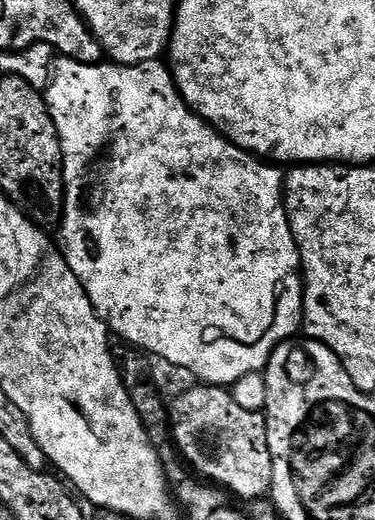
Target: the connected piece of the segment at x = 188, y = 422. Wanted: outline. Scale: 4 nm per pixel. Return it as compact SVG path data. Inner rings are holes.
M203 383L195 387L197 389L186 390L176 402L171 402L170 405L172 439L180 457L187 462L193 474L199 475L205 482L217 481L218 484L225 485L230 492L245 497L245 502L251 503L257 499L267 498L274 479L267 416L263 412L243 408L241 404L234 401L227 388Z

